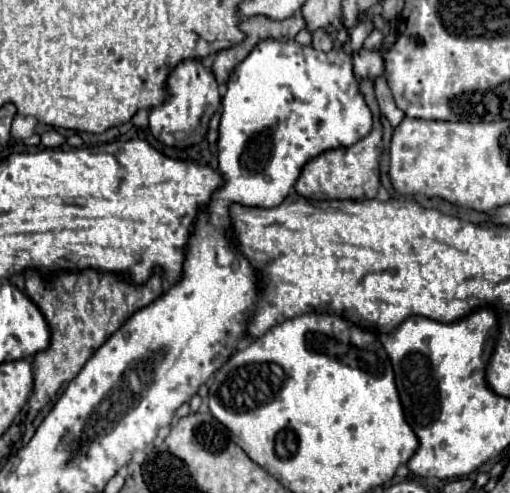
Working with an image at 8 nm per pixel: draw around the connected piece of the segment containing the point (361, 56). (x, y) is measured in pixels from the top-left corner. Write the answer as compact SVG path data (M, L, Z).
M366 50L352 54L356 80L376 80L384 72L384 58L378 50Z

